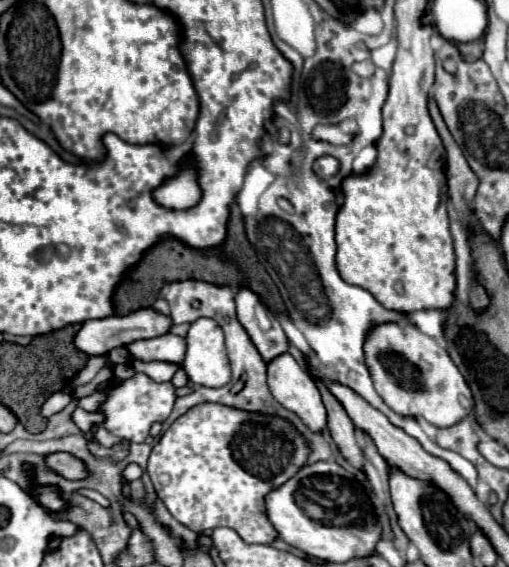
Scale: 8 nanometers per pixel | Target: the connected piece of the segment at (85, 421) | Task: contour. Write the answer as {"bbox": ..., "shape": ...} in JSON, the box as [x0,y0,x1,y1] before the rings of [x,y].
{"bbox":[73,407,103,431],"shape":[[[77,407],[77,409],[73,411],[73,421],[75,421],[75,425],[77,425],[81,431],[89,431],[93,423],[101,425],[103,415],[97,413],[97,411],[95,411],[95,413],[87,413],[87,411],[83,411],[81,407]]]}

